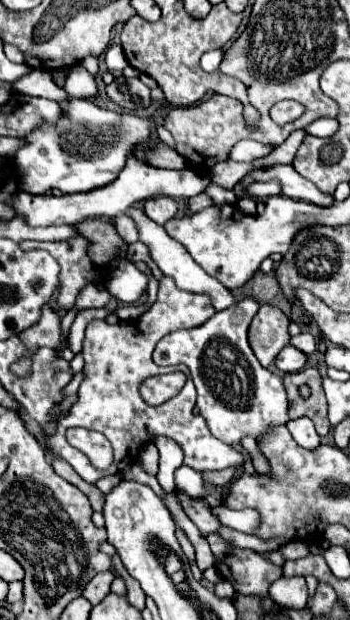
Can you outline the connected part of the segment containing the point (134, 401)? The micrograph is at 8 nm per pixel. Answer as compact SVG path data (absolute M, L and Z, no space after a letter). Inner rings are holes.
M162 277L160 279L160 287L158 287L158 299L156 299L156 303L152 305L152 309L148 311L148 313L144 313L144 317L140 317L140 319L136 319L136 321L120 321L120 323L116 323L116 325L108 325L106 321L92 321L88 327L86 327L86 337L84 337L84 349L82 349L82 353L84 353L84 361L86 361L86 367L84 367L84 373L86 373L86 377L84 377L84 381L82 381L82 385L80 385L80 389L78 389L78 403L70 409L70 413L66 415L66 417L62 417L60 419L60 427L58 427L58 431L56 431L56 435L52 435L52 437L48 437L48 449L54 453L54 455L58 455L58 457L62 457L64 461L68 461L70 465L72 465L72 469L84 479L84 481L88 481L88 483L96 483L100 477L104 477L104 475L112 475L112 473L120 473L126 465L130 465L132 461L136 461L136 457L138 457L138 453L140 453L140 447L144 445L144 443L148 443L148 441L152 441L152 439L156 439L156 437L160 437L160 435L164 435L164 437L170 437L170 439L174 439L182 449L184 449L184 463L186 465L190 465L192 469L196 469L196 471L212 471L212 469L226 469L226 467L238 467L238 465L244 465L246 463L246 455L242 453L242 451L238 451L238 449L234 449L234 447L228 447L228 445L224 445L222 441L216 441L216 437L212 437L212 433L208 433L208 427L204 425L204 419L200 417L200 415L192 415L192 409L194 409L194 401L196 401L196 389L194 389L194 385L192 385L192 381L190 381L190 377L188 377L188 367L184 367L184 365L176 365L176 367L158 367L154 361L152 361L152 351L154 351L154 345L164 337L164 335L168 335L168 333L172 333L172 331L178 331L178 329L192 329L192 327L198 327L198 325L202 325L202 323L206 323L210 317L214 315L214 307L212 307L212 303L210 303L210 297L206 297L206 295L202 295L202 293L188 293L188 291L180 291L176 285L174 285L174 279L172 277ZM172 371L182 371L186 377L188 377L188 381L186 381L186 385L184 385L184 389L180 391L180 395L176 395L176 397L172 397L170 401L166 401L166 403L162 403L162 405L156 405L156 407L152 407L152 405L148 405L144 399L142 399L142 395L140 395L140 385L146 381L146 379L150 379L150 377L154 377L154 375L164 375L164 373L172 373ZM68 427L86 427L86 429L94 429L94 431L100 431L102 435L106 435L106 437L110 437L110 443L112 443L112 449L114 449L114 461L112 461L112 465L108 467L108 469L104 469L104 471L100 471L100 469L96 469L90 461L88 461L88 457L84 455L84 453L80 453L78 449L74 449L74 447L70 447L70 443L66 441L66 429Z

